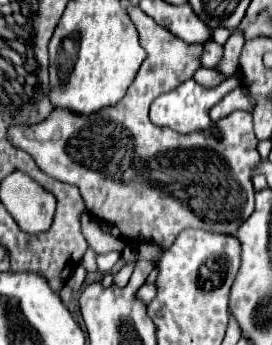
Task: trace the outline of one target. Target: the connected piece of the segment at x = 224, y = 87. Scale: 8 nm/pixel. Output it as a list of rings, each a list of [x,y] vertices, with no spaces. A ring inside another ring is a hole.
[[[236,76],[226,78],[224,82],[220,82],[218,86],[212,86],[212,88],[204,88],[204,86],[200,86],[194,80],[186,80],[176,90],[158,96],[152,102],[152,106],[150,106],[150,120],[156,126],[168,126],[168,128],[172,128],[178,134],[192,134],[192,132],[204,132],[204,130],[208,130],[208,132],[212,132],[218,138],[220,132],[218,132],[216,124],[210,120],[208,112],[210,112],[210,108],[214,104],[218,104],[218,100],[222,100],[226,94],[230,94],[236,86],[238,86],[238,78]]]

